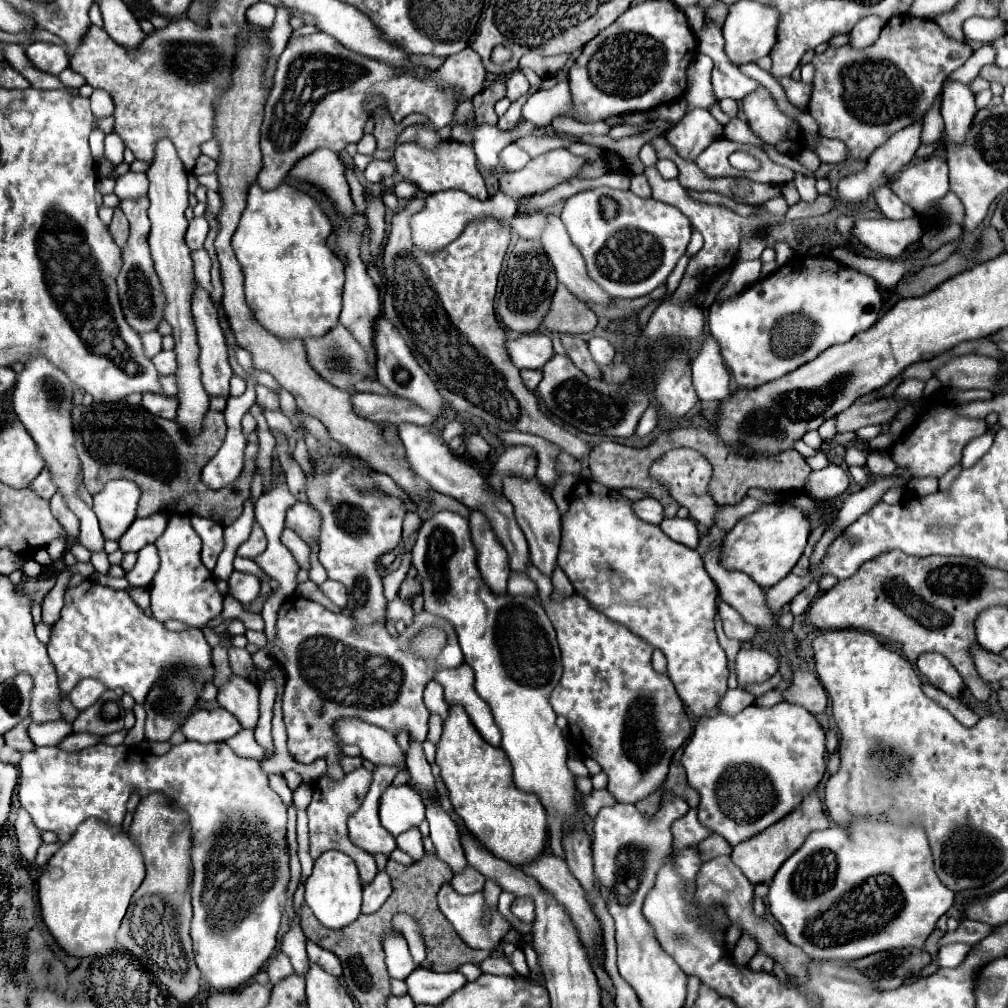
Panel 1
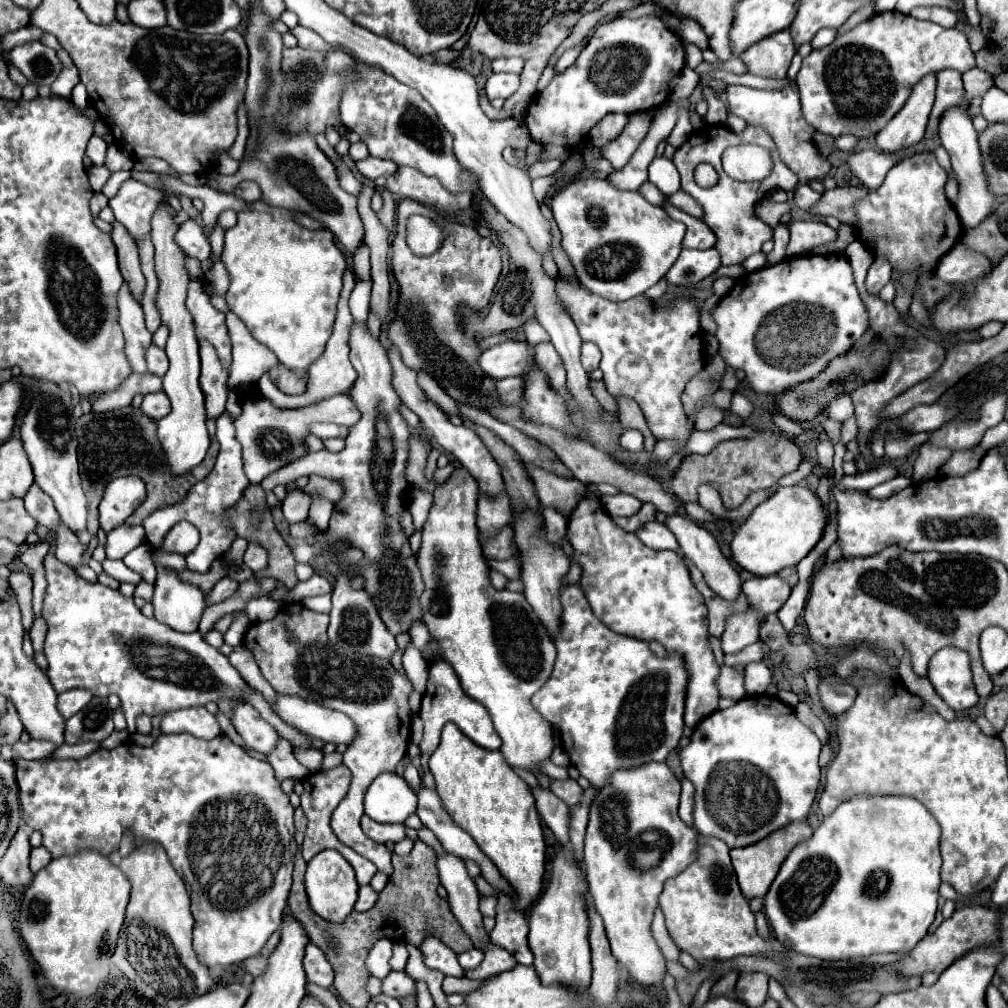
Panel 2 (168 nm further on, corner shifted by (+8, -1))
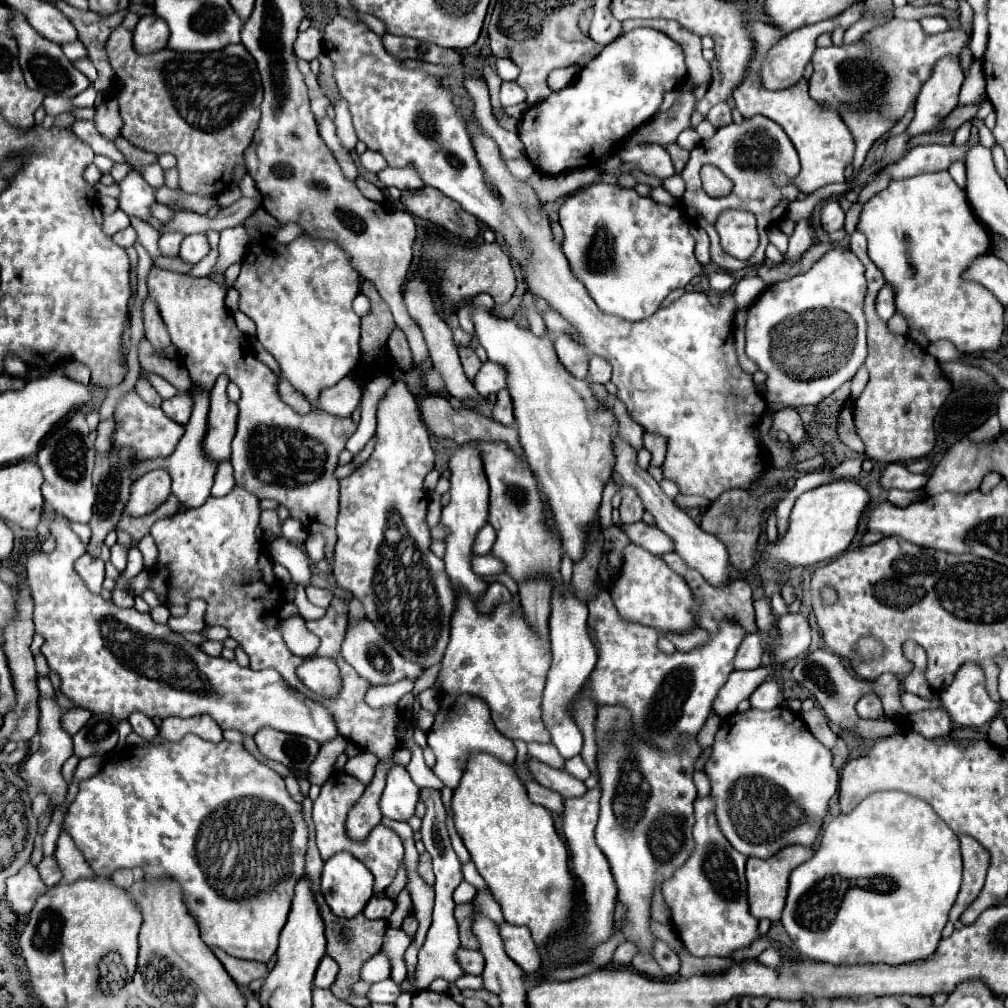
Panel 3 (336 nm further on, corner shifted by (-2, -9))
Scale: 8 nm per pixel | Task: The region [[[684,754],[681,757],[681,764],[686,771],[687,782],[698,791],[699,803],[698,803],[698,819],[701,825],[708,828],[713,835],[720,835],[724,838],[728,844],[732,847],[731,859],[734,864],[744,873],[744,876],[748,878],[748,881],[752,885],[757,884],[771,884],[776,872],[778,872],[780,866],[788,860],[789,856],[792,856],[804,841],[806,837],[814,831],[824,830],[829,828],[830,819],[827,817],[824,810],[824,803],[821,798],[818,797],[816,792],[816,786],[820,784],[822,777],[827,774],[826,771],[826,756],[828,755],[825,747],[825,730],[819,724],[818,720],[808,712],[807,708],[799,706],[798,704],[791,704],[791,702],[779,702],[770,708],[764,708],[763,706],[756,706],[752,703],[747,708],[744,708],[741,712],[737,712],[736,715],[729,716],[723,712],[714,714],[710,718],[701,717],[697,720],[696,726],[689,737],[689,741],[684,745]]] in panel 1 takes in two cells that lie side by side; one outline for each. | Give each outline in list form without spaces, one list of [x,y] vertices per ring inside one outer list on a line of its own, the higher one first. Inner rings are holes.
[[[779,702],[770,708],[764,708],[763,706],[756,706],[752,703],[747,708],[744,708],[741,712],[737,712],[736,715],[729,716],[723,712],[714,714],[710,718],[701,717],[697,720],[696,726],[689,737],[689,741],[684,745],[684,754],[681,757],[681,764],[686,771],[687,782],[698,791],[699,803],[698,803],[698,819],[701,825],[708,828],[713,835],[720,835],[724,838],[731,847],[753,838],[760,832],[771,828],[776,822],[782,820],[784,816],[790,814],[794,809],[798,808],[804,797],[810,795],[816,791],[816,786],[820,784],[822,777],[827,774],[826,771],[826,756],[828,755],[825,747],[825,730],[819,724],[818,720],[808,712],[807,708],[799,706],[798,704],[791,704],[791,702]]]
[[[816,791],[804,797],[800,806],[794,809],[790,814],[784,816],[782,820],[776,822],[771,828],[760,832],[753,838],[732,847],[731,859],[734,864],[744,873],[752,885],[771,884],[776,872],[780,866],[792,856],[804,841],[806,837],[814,831],[829,828],[830,819],[824,810],[824,803],[818,797]]]

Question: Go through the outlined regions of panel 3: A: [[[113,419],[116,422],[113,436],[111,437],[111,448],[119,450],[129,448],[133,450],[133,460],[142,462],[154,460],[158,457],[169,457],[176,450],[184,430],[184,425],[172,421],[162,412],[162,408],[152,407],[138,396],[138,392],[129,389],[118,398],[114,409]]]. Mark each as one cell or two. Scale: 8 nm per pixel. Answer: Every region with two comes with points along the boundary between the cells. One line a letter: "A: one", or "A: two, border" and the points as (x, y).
A: one

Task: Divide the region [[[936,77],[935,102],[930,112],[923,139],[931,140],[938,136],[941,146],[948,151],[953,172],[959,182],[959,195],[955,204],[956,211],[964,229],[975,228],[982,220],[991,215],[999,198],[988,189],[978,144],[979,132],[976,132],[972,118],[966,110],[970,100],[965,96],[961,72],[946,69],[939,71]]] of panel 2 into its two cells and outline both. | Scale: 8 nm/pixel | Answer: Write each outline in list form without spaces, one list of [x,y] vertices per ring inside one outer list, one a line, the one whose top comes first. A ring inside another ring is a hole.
[[[946,69],[936,74],[935,102],[931,109],[924,140],[934,139],[939,134],[939,120],[948,106],[967,108],[970,100],[965,96],[962,74],[959,70]]]
[[[948,106],[939,120],[940,144],[951,159],[953,172],[958,178],[959,195],[955,204],[963,228],[975,228],[990,216],[998,197],[988,189],[987,179],[981,162],[981,151],[978,144],[979,132],[976,132],[972,118],[963,106]]]

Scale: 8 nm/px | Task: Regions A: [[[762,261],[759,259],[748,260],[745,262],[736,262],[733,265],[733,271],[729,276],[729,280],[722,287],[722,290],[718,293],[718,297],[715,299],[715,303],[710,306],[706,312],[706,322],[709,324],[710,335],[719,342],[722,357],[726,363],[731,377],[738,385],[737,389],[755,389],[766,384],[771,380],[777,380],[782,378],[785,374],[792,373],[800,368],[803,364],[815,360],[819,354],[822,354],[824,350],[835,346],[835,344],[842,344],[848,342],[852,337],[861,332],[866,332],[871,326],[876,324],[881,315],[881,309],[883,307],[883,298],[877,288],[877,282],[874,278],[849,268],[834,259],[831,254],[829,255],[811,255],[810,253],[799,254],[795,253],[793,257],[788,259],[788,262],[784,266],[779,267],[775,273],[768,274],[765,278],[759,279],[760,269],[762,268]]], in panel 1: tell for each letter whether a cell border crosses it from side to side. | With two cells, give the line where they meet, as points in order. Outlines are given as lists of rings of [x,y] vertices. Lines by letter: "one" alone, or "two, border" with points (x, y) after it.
A: two, border (759, 279), (756, 279), (732, 297), (715, 301)

